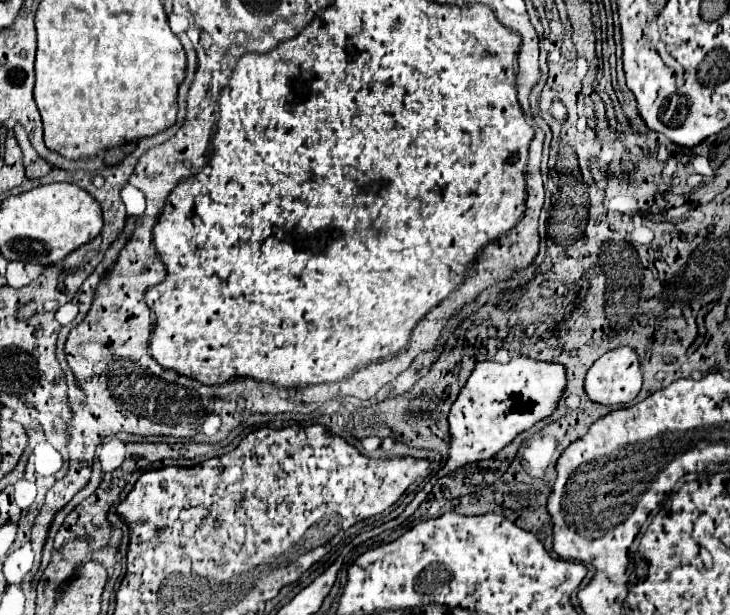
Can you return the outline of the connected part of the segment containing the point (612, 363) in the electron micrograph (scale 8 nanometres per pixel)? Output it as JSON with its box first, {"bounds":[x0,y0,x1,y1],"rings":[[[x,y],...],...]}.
{"bounds":[585,348,641,406],"rings":[[[617,348],[603,354],[585,376],[585,392],[591,402],[619,406],[631,402],[641,390],[641,370],[631,348]]]}

